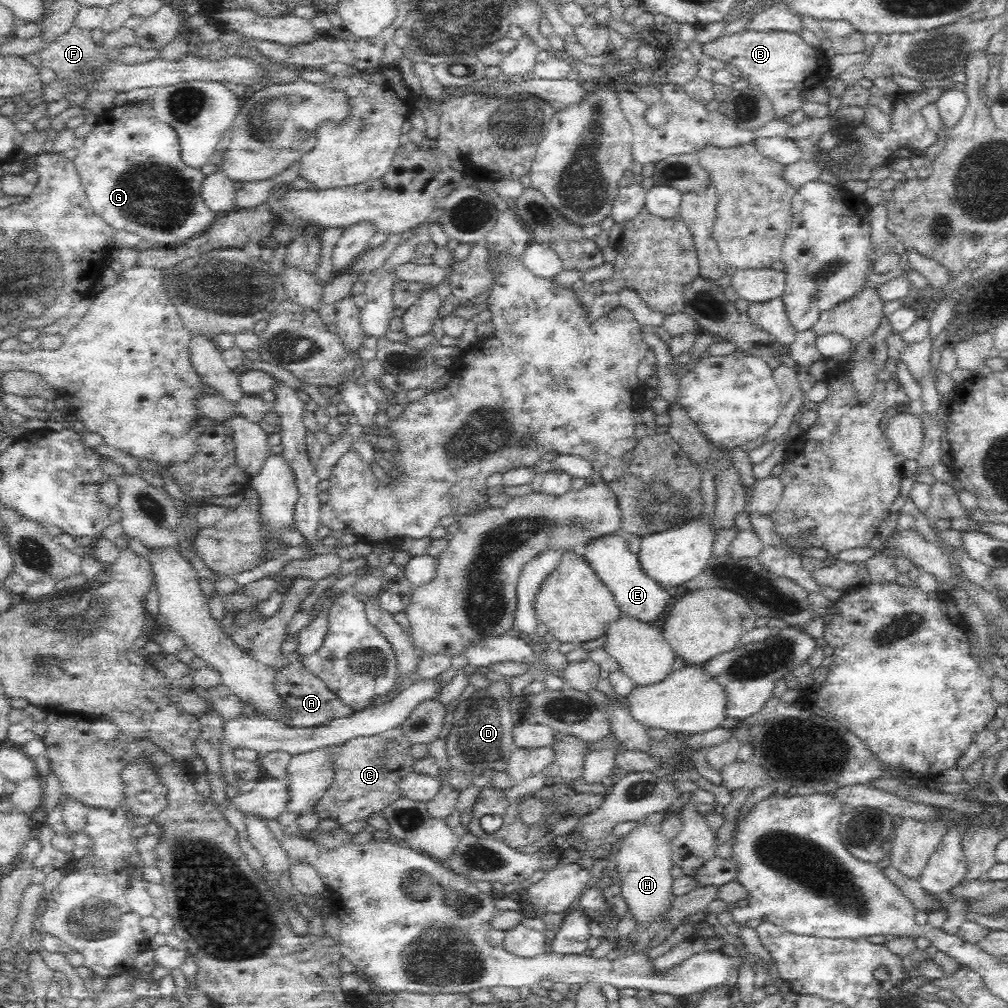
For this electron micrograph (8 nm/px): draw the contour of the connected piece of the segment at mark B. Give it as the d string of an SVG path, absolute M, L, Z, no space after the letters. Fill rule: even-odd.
M742 30L732 35L714 39L703 46L703 53L710 59L733 64L740 69L741 79L752 88L760 89L773 105L778 119L784 119L805 103L808 87L815 87L830 78L830 64L821 49L815 50L794 32L752 32Z

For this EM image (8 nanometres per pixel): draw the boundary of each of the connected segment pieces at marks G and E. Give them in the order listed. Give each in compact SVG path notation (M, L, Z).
M139 100L105 112L88 132L84 146L74 149L72 159L78 169L92 211L115 230L135 232L160 248L180 246L186 240L200 236L217 218L202 200L201 184L205 174L201 169L186 166L180 158L178 135L168 124L156 119L151 103Z
M622 533L606 536L589 543L583 554L595 569L596 575L610 589L622 615L634 618L644 624L654 624L660 620L670 606L670 592L658 581L652 580L644 572L637 554L630 552L626 536Z

